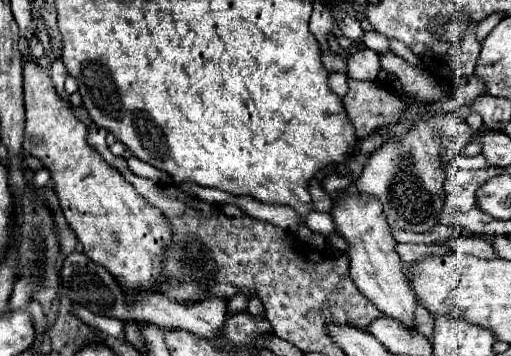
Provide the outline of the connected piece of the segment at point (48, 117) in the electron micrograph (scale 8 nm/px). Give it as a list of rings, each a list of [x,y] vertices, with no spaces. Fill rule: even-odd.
[[[24,62],[24,106],[26,106],[24,152],[42,160],[44,168],[50,170],[54,190],[60,200],[60,208],[68,224],[76,232],[78,240],[82,242],[84,254],[92,258],[96,264],[104,266],[108,272],[112,272],[128,294],[134,294],[140,288],[152,290],[152,282],[158,280],[162,272],[164,246],[168,246],[168,240],[172,238],[168,220],[162,216],[160,210],[148,206],[148,202],[140,194],[136,194],[134,186],[132,184],[128,186],[128,182],[124,182],[124,178],[112,166],[108,166],[94,148],[86,144],[88,128],[74,118],[72,110],[56,94],[48,72],[36,66],[34,62]]]

